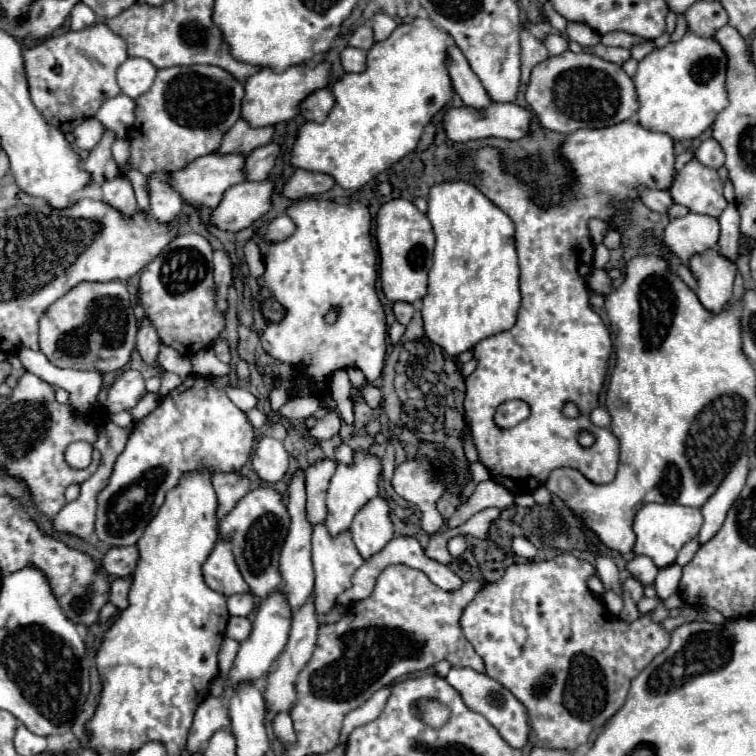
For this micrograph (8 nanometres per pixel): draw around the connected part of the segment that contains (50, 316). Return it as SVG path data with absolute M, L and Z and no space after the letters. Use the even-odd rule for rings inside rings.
M82 281L52 303L40 319L40 351L56 367L120 371L136 347L136 319L132 299L122 281Z

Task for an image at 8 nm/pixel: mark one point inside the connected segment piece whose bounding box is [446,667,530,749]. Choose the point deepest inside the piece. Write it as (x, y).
(480, 693)

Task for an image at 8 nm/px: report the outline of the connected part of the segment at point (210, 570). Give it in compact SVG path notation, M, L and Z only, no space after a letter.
M226 541L216 543L206 563L202 565L202 575L210 589L226 597L236 595L236 593L248 593L248 585L242 579L234 563L234 555L230 553L230 545L226 545Z

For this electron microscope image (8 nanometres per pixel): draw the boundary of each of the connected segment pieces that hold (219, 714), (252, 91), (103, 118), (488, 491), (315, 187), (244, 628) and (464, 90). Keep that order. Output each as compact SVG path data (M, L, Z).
M218 697L204 699L194 713L194 723L188 735L188 753L200 751L202 743L224 727L230 727L230 711L226 699L218 699Z
M320 61L312 69L306 65L294 65L286 69L284 73L274 73L272 69L264 67L244 83L246 95L242 101L242 117L254 127L266 127L266 125L276 125L280 121L290 121L294 115L300 113L300 103L310 93L318 89L326 89L328 83L330 83L330 63L328 61Z
M124 93L104 101L104 105L98 109L96 119L110 131L114 131L118 137L126 137L128 127L134 123L134 107L136 101Z
M488 479L484 483L478 483L474 493L470 495L470 499L466 503L462 503L456 513L448 519L448 527L454 529L462 523L466 523L474 513L486 509L486 507L510 507L514 503L514 495L508 489L502 489L502 485L498 485L494 479Z
M296 169L292 179L284 187L284 195L290 199L310 197L310 195L324 195L334 187L334 179L326 173L314 173L306 169Z
M230 617L228 627L226 627L226 637L244 641L250 635L250 629L252 629L252 623L246 617Z
M450 47L450 59L448 59L448 71L454 83L456 93L464 101L466 107L472 109L486 109L492 105L492 99L488 97L484 85L480 83L478 75L472 71L468 59L462 55L458 47Z

